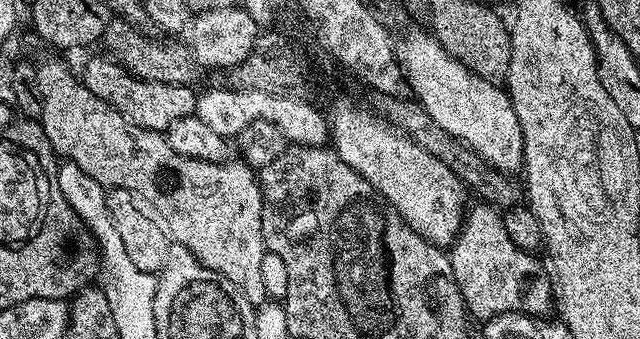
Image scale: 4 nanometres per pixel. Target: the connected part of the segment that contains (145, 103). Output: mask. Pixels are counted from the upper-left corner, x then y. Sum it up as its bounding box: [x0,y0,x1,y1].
[81,57,197,131]

